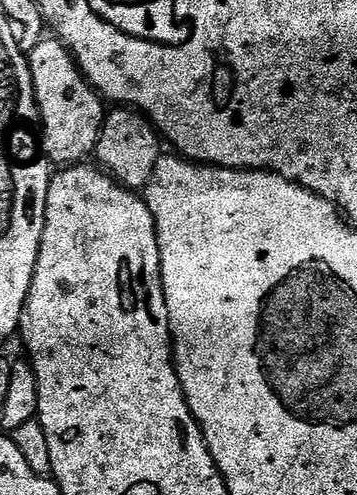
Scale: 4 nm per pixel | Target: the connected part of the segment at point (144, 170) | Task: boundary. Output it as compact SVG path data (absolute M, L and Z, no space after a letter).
M119 106L114 110L116 112L108 111L106 113L103 129L99 135L99 145L95 147L93 153L94 159L99 159L98 163L110 175L114 176L124 188L146 189L153 178L155 167L161 155L161 149L159 149L160 133L142 112L132 110L127 106Z

